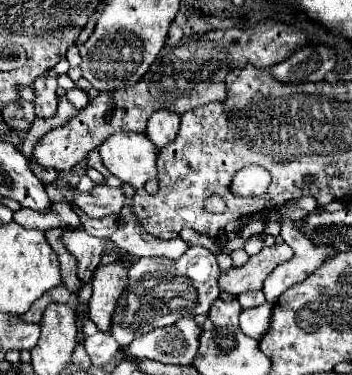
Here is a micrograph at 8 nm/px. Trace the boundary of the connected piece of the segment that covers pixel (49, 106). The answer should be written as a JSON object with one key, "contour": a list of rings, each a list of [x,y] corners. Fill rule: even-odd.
{"contour":[[[53,70],[41,74],[37,82],[33,82],[33,106],[39,118],[49,118],[57,110],[57,74]]]}

